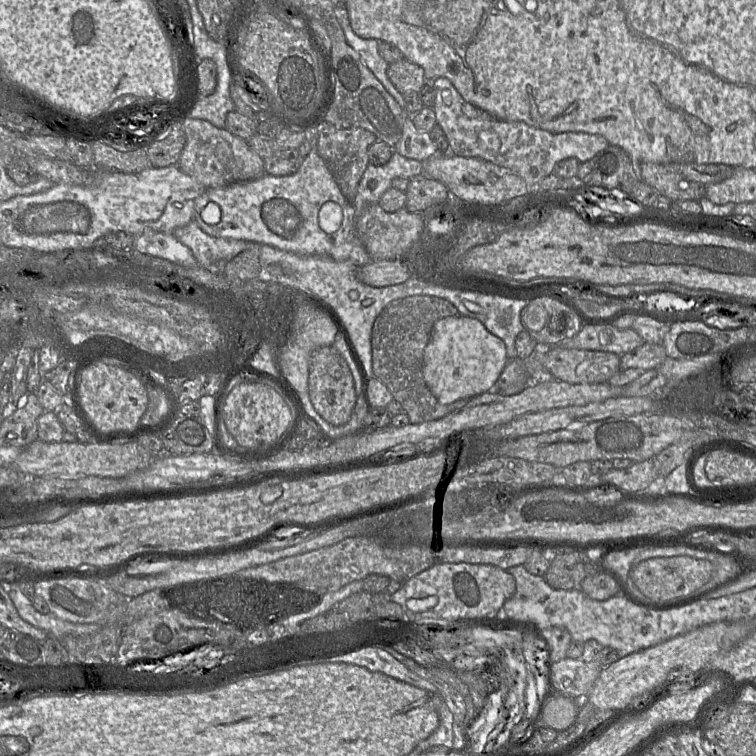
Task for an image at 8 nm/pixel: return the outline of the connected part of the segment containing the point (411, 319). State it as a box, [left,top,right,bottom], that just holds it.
[371,295,471,424]

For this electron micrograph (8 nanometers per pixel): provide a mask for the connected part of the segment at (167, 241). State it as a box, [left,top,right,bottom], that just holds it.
[134,232,198,267]

